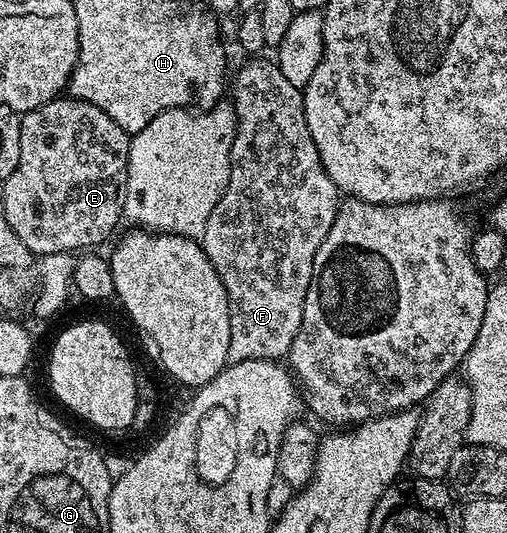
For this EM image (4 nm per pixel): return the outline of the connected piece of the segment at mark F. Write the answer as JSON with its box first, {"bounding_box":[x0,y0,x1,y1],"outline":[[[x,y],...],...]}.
{"bounding_box":[202,56,338,363],"outline":[[[252,56],[248,63],[236,74],[236,79],[230,82],[230,105],[236,112],[236,135],[230,148],[230,172],[228,182],[224,186],[224,194],[218,200],[214,212],[210,212],[210,220],[206,220],[206,232],[202,245],[210,264],[214,264],[214,272],[222,280],[228,297],[230,308],[230,352],[229,363],[245,362],[246,360],[266,360],[275,362],[287,359],[288,350],[294,344],[294,336],[298,336],[298,328],[302,328],[302,308],[306,308],[306,292],[310,292],[310,276],[314,272],[314,256],[318,248],[322,248],[322,240],[330,232],[336,219],[338,209],[338,191],[334,180],[326,172],[322,160],[318,156],[318,148],[310,136],[310,128],[306,126],[304,111],[304,95],[301,87],[290,84],[286,76],[276,67],[275,61],[264,59],[264,56]]]}

